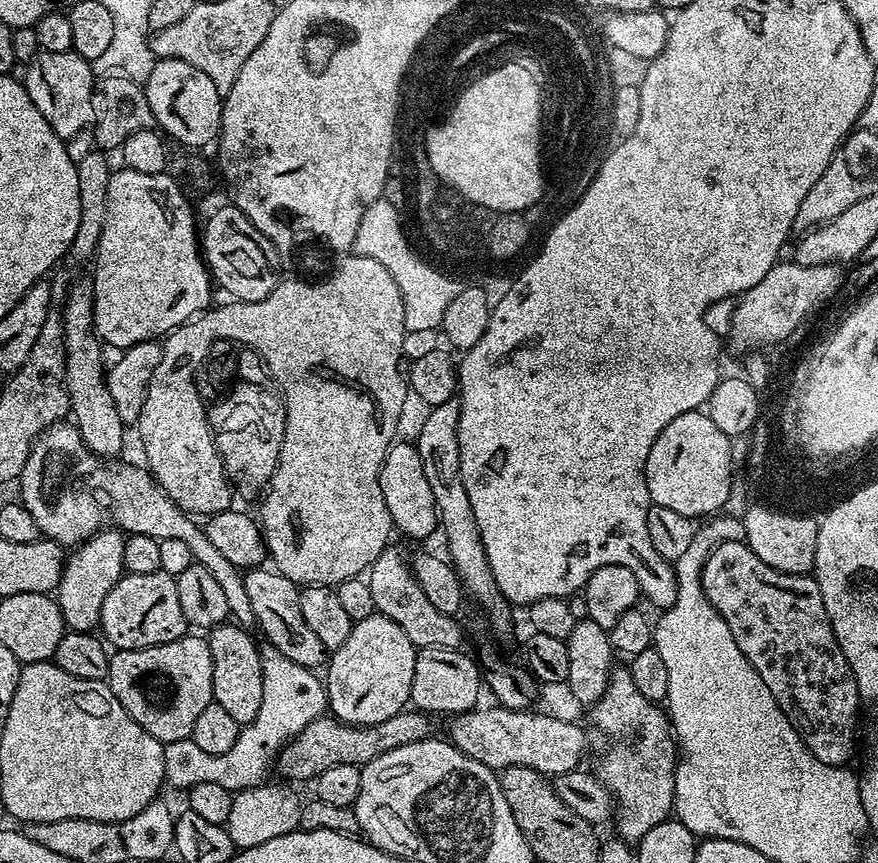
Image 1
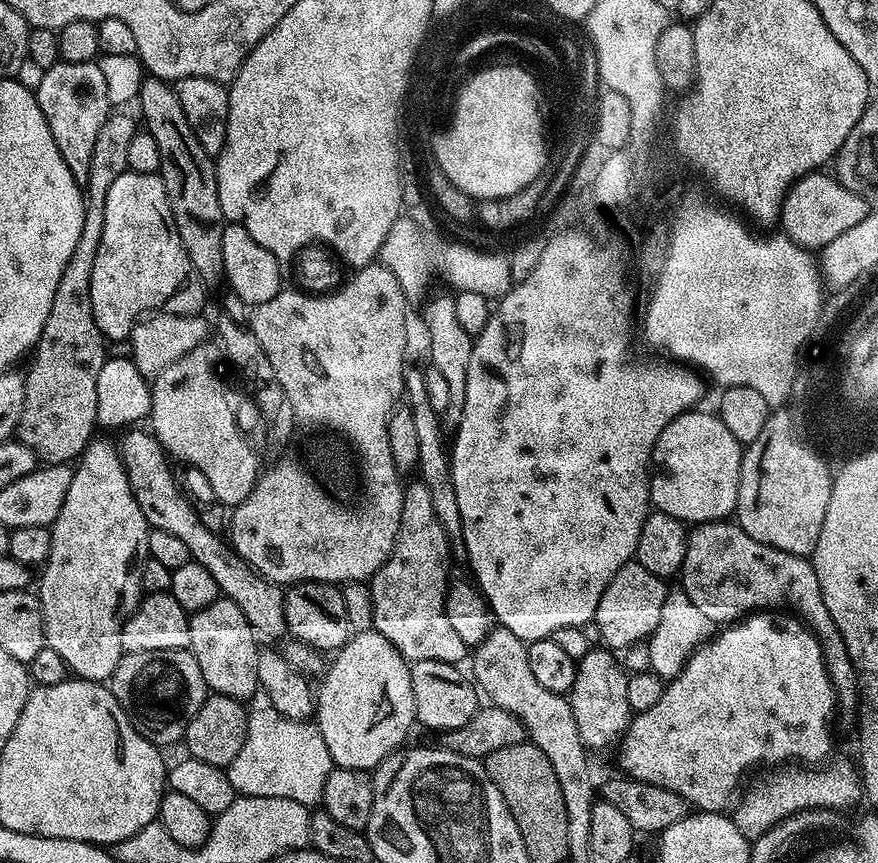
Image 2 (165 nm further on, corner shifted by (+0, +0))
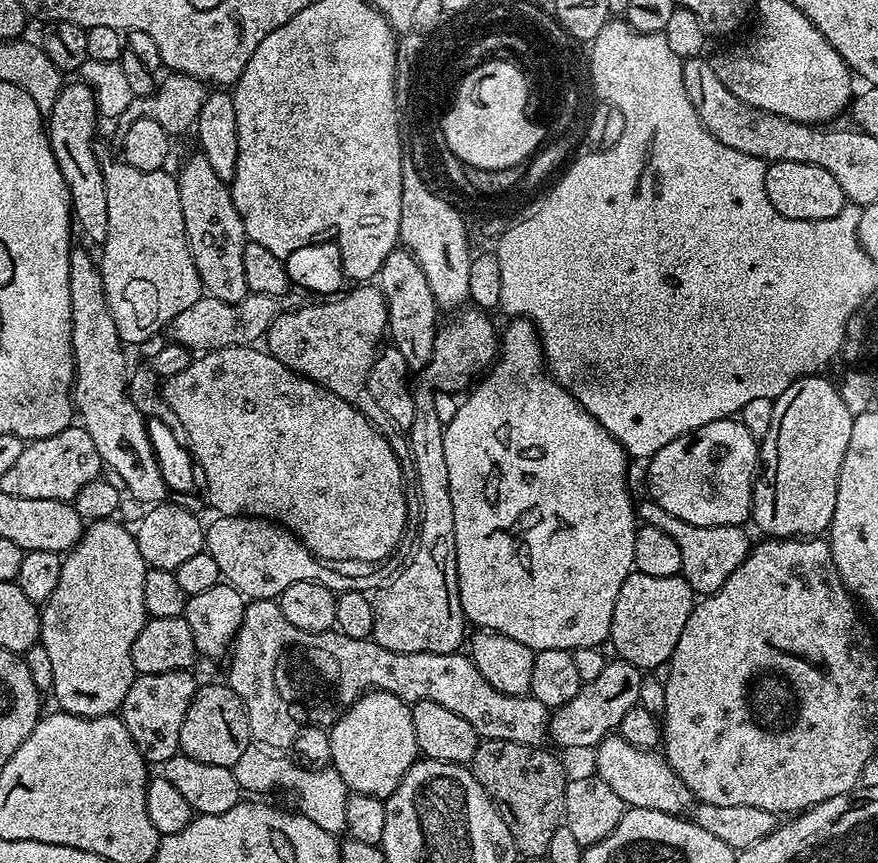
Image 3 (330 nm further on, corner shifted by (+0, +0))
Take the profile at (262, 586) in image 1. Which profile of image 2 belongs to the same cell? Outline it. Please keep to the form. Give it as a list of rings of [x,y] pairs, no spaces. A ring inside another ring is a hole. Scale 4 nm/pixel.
[[[136,426],[131,430],[125,431],[123,433],[125,436],[118,440],[118,447],[120,457],[124,463],[124,469],[130,478],[130,490],[134,490],[134,498],[138,498],[138,506],[142,509],[142,514],[146,518],[149,528],[167,530],[170,534],[176,535],[184,543],[186,550],[190,550],[192,559],[198,561],[202,566],[206,566],[206,571],[214,577],[214,582],[218,582],[222,596],[238,605],[257,633],[263,634],[265,632],[268,636],[281,635],[283,637],[286,632],[285,589],[281,585],[269,580],[267,576],[257,574],[244,559],[236,554],[231,543],[223,535],[211,532],[210,529],[206,528],[197,506],[192,505],[184,497],[183,490],[176,485],[176,476],[172,473],[171,466],[168,465],[170,463],[168,453],[157,442],[156,437],[152,435],[151,431],[144,429],[143,432],[142,428]]]

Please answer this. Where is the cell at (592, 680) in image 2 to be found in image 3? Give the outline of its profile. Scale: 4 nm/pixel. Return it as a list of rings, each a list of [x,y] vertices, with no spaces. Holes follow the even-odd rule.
[[[613,734],[596,745],[594,755],[596,755],[595,775],[606,782],[627,807],[683,815],[693,805],[692,792],[678,778],[678,774],[674,774],[668,759],[659,751],[630,746],[626,738]]]

